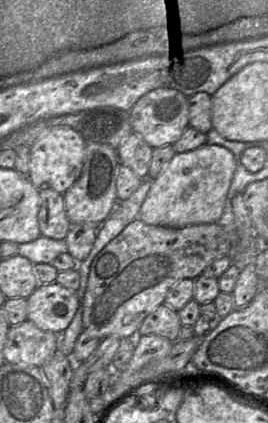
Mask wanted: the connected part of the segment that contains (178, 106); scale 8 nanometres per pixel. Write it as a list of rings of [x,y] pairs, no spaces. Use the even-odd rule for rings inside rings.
[[[157,88],[143,95],[129,114],[132,131],[150,147],[173,145],[189,126],[189,98],[172,88]]]

